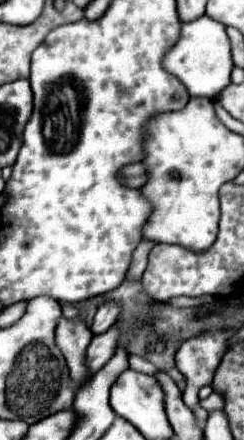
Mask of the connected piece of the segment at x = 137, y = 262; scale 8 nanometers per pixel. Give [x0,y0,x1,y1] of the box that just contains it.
[126,239,156,279]

